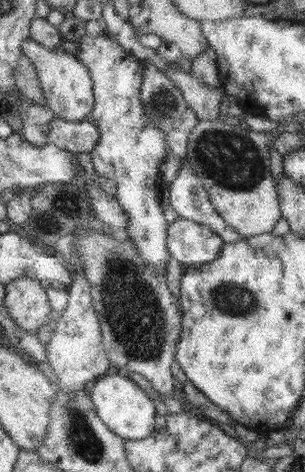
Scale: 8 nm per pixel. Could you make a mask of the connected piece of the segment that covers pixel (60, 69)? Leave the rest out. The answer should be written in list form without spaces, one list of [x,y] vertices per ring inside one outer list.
[[[32,39],[25,41],[23,53],[37,67],[39,81],[47,100],[46,106],[56,117],[74,122],[91,118],[95,108],[94,79],[90,70],[79,60],[77,55],[48,48]]]

